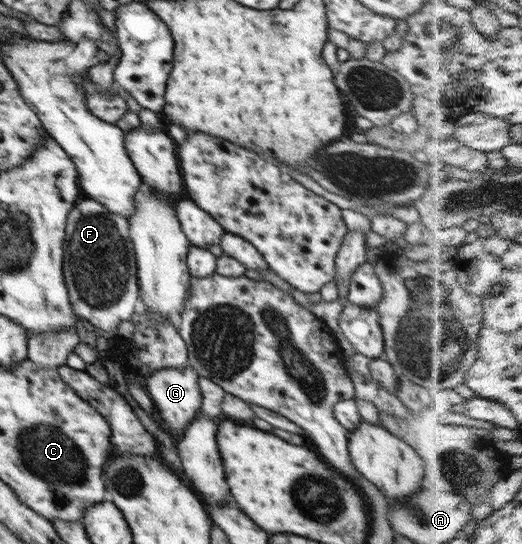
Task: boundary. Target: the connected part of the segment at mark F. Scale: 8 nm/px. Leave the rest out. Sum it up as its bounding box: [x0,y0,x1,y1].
[62,198,141,337]

